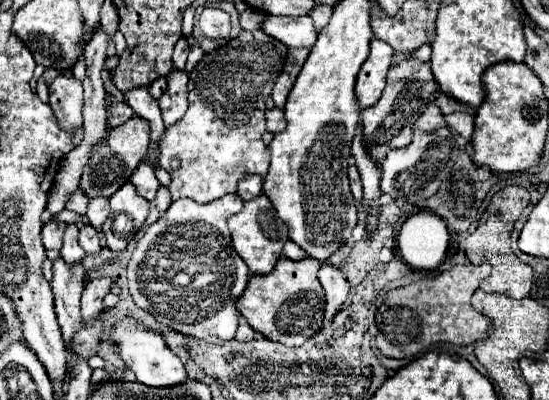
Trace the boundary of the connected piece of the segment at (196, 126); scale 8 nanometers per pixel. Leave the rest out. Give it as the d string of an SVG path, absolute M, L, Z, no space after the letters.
M241 31L239 37L231 39L223 47L203 55L203 59L189 73L189 109L181 121L167 125L161 135L159 149L159 165L171 175L171 183L167 185L171 193L171 201L181 197L189 197L197 203L209 203L227 193L235 193L235 185L239 179L247 175L265 175L269 169L269 149L265 147L261 135L265 133L265 97L271 95L273 83L283 69L283 61L287 57L287 47L275 41L273 37L265 37L263 31Z

